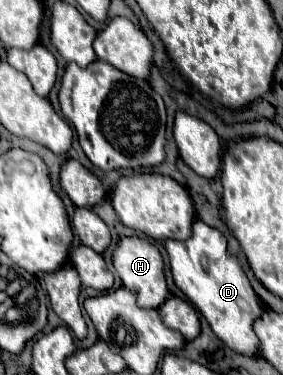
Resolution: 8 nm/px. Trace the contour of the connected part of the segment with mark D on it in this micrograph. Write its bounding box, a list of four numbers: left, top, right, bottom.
[165,221,265,357]

